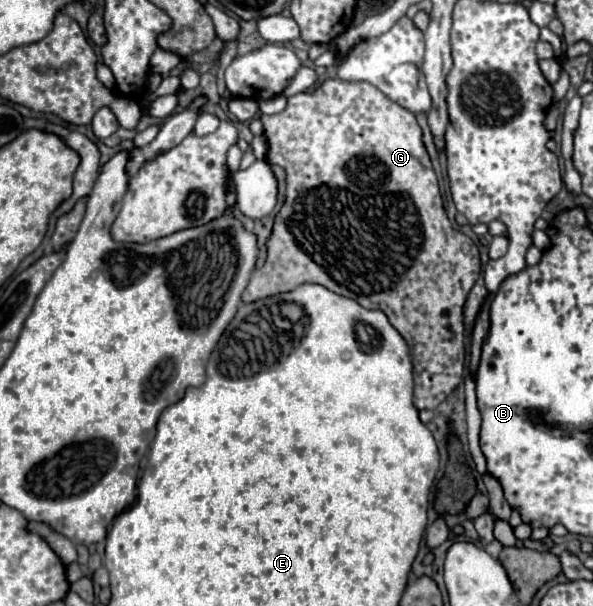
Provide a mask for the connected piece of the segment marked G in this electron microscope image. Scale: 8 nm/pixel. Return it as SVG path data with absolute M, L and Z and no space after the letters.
M325 79L313 93L303 91L287 99L287 107L281 113L275 115L261 115L261 123L265 127L265 139L267 139L267 161L275 163L285 169L287 173L287 187L285 187L285 203L281 211L275 215L273 231L267 239L267 259L261 269L255 269L247 289L243 291L241 301L253 303L277 293L293 291L295 287L303 283L317 283L327 287L329 291L349 297L357 301L365 309L381 309L389 323L401 333L405 343L411 349L413 357L413 375L415 375L415 393L413 401L417 409L435 409L459 383L463 377L463 363L465 363L465 349L463 349L463 305L465 299L475 285L481 261L479 261L479 249L477 245L463 235L461 231L455 231L445 215L443 201L439 195L437 175L429 163L429 155L425 151L425 145L421 141L421 127L417 125L417 119L407 109L399 107L397 103L391 103L377 87L365 81L341 81L341 79Z

